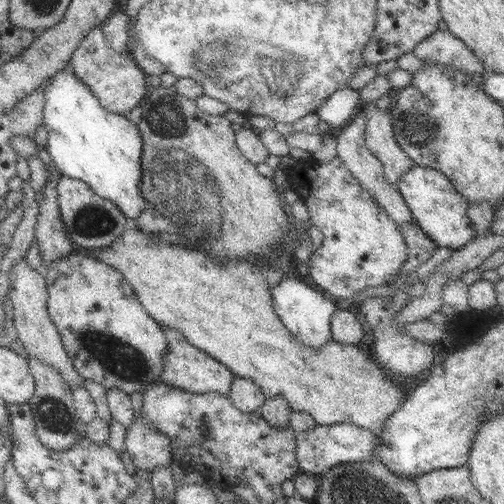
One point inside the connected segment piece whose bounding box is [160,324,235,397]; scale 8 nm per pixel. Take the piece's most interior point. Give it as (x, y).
(184, 366)

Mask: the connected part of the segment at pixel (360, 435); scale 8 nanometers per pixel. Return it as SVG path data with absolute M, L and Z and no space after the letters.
M352 423L326 426L316 424L310 430L296 433L295 438L297 440L296 461L300 465L301 473L314 475L326 472L336 464L370 461L374 459L374 451L378 445L378 438L371 430Z

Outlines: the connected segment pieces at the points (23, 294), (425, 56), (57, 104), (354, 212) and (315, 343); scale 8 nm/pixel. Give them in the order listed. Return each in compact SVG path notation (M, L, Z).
M24 258L24 260L12 265L8 278L10 290L7 295L14 306L14 326L28 356L39 358L44 363L54 367L71 388L83 386L85 378L76 372L62 344L58 329L48 316L48 291L45 276L42 275L42 272L32 268L27 263L27 258Z
M436 30L431 36L422 40L413 50L414 54L420 59L428 63L445 64L447 67L456 67L458 70L466 74L481 74L486 76L490 71L486 70L483 62L474 54L471 48L466 47L466 44L454 37L449 31Z
M73 69L61 70L52 76L44 90L43 124L49 133L47 152L58 172L64 176L82 180L98 196L111 200L125 214L126 218L136 223L140 213L150 205L143 197L140 184L142 180L141 158L143 140L140 129L126 119L124 115L106 111L90 90L74 73Z
M336 156L325 163L312 160L297 161L292 167L283 170L290 177L290 189L294 190L307 206L310 215L309 224L319 228L324 236L322 246L312 252L308 264L309 274L320 288L324 288L336 298L348 300L348 298L357 298L358 294L368 286L378 287L395 276L409 252L404 235L398 224L384 212L375 196L360 184L340 157Z
M294 272L283 276L281 282L272 286L269 291L279 319L301 343L306 343L309 347L321 347L332 339L331 320L336 310L334 301L304 283Z

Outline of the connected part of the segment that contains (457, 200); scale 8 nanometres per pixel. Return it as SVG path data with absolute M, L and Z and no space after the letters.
M414 164L406 174L402 175L397 188L410 207L415 224L437 247L456 251L469 244L476 236L467 213L470 201L462 196L452 181L438 169Z

